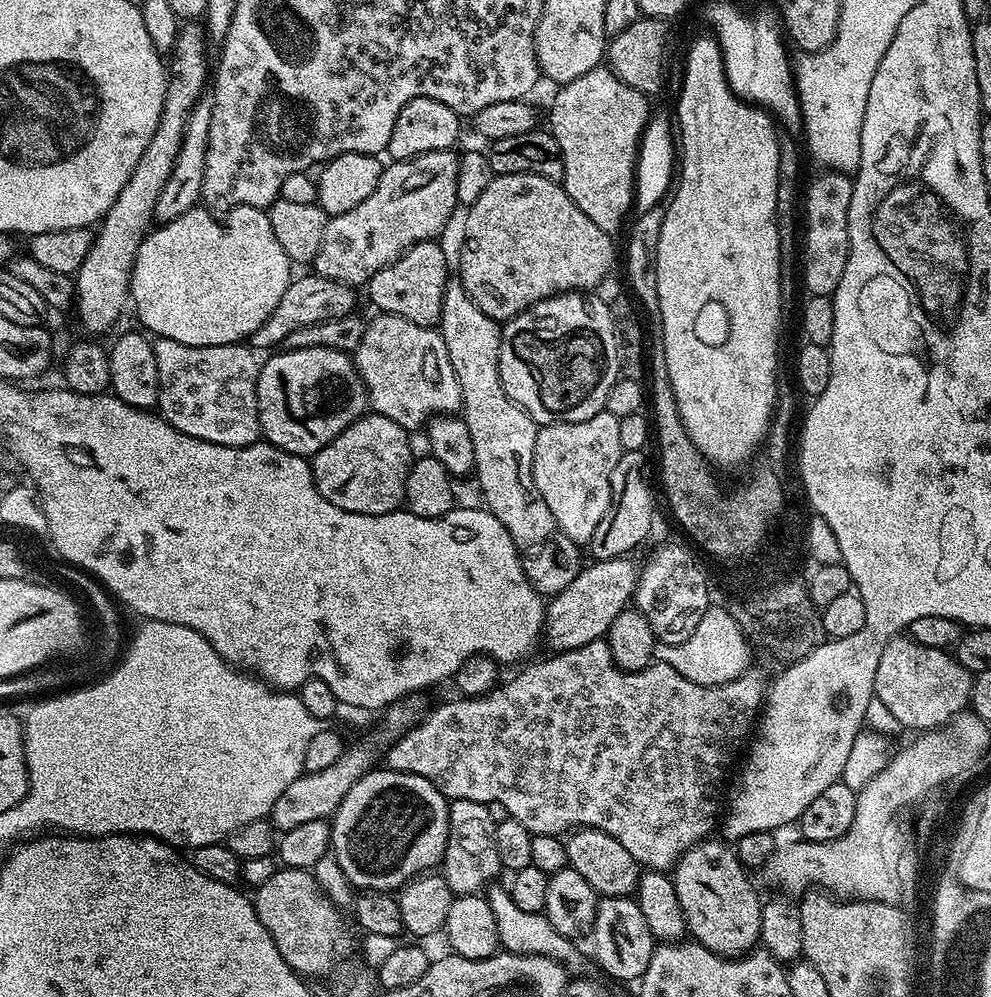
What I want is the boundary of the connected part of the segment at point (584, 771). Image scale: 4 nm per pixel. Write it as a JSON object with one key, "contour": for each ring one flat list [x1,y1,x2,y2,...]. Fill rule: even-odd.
{"contour":[[604,638,586,642,586,646,578,646,574,650,557,652,549,657,549,660,540,660,537,664,529,663,524,666,529,668,521,667,521,672,513,680,508,680,505,684,497,683,491,691,482,696,457,698,458,700,440,704,437,708,435,705,411,731,392,741,392,747,386,752,387,767,393,772,413,772,416,776,426,778,426,782,433,784,449,801,469,800,495,806,497,809,505,808,508,811,505,813,511,819,522,822,522,826,526,826,526,830,533,836,563,837,578,828,602,830,610,834,610,838,618,838,618,842,622,842,622,846,636,859,636,863,645,869,675,869,682,853,705,839,715,824,717,827,718,813,722,808,720,787,724,784,724,775,727,774,740,743,749,739,757,723,758,713,766,699,766,680,764,684,762,677,755,676,755,671,749,670,725,684,699,684,678,674,674,666,659,662,648,664,637,672,627,672,616,665,610,654,608,641]]}

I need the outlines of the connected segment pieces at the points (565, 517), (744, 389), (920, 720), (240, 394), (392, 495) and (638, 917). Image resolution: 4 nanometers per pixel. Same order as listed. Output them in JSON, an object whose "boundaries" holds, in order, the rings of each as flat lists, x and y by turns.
{"boundaries":[[[603,411,586,418,586,422,546,424,537,431,534,442,534,486,542,494,542,502,554,514,554,522,578,546,591,541,598,522,612,501,610,474,623,454,622,438,618,438,620,417]],[[711,35,698,37,688,48,688,61,684,64,684,85,680,88,680,101,676,104,674,116,678,121,678,148,681,153,684,151,684,157,682,155,679,157,678,183,668,200,666,218,662,218,662,234,658,234,656,277,660,303,658,315,660,315,660,328,664,331,662,355,666,362,670,386,674,390,678,414,686,426,686,434,690,434,694,446,717,469,736,468,739,464,746,463,747,465,753,459,751,456,755,457,761,451,772,424,772,415,776,410,778,377,776,363,780,360,780,308,782,308,780,227,776,225,776,199,780,189,782,136,773,117,765,109,750,104,747,100,741,100,739,96,733,94,724,73,724,59,720,53,720,44]],[[897,634,882,650,874,687,881,706,902,729,919,730,925,724,942,724,965,711,972,697,973,679,973,673,967,672,951,651,922,646,907,635]],[[174,338,153,343,158,362,159,415,190,438,202,438,218,446,250,446,261,439,258,418,258,374,261,361,243,343,226,346,186,346]],[[365,414,357,418,338,438,334,438,316,455,311,457,312,477,316,489,326,498,326,502,334,502,342,510,350,510,354,514,386,514,395,512,404,504,404,483,408,472,412,469,414,453,412,444,408,441,409,429,398,426,398,422,390,422,390,418,375,414]],[[606,896,597,903,591,940,601,970,616,980,639,981,646,966,650,966,654,941,650,926,646,926,646,918,642,918,642,910,632,896]]]}

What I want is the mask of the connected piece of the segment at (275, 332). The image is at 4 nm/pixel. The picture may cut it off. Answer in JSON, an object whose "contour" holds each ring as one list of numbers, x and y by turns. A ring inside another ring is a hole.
{"contour":[[315,274,297,275,289,284,286,294,282,294,278,306,274,306,274,314,270,314,270,318,266,318,266,322,262,322,258,330,254,330,254,334,250,337,251,347,256,350,272,347,275,349,283,345,285,338,291,332,302,326,310,326,314,322,326,322,330,318,342,318,346,314,356,312,358,306,356,306,356,296,352,292,355,291,351,284,334,282]]}

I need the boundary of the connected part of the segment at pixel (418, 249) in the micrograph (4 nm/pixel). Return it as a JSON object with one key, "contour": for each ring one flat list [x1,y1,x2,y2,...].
{"contour":[[423,240,410,246,390,266,378,270,366,285,375,311,390,316,401,316,418,326,436,328,442,318,442,298,447,290,448,256,436,240]]}

